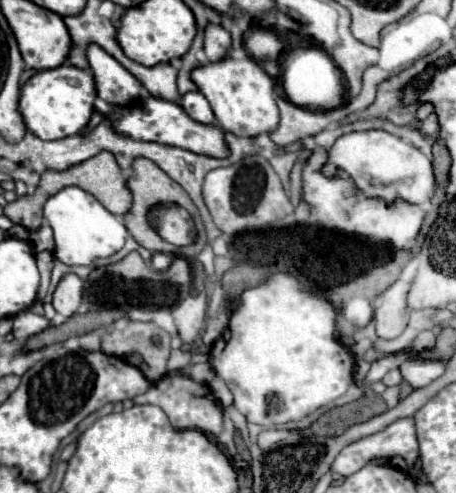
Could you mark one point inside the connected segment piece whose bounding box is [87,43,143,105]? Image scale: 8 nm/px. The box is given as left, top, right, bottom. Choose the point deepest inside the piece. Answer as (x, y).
(114, 84)

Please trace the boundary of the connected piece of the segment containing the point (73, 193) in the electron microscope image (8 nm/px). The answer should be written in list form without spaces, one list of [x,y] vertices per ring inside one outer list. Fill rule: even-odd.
[[[65,187],[53,197],[49,197],[43,209],[43,219],[47,219],[49,227],[53,229],[55,259],[69,267],[73,265],[87,267],[87,265],[93,265],[99,257],[115,255],[123,247],[129,235],[121,217],[109,213],[91,193],[79,187]]]

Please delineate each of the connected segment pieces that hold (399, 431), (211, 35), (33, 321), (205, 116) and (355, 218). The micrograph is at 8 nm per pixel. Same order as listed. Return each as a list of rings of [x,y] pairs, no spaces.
[[[399,419],[395,423],[391,423],[389,427],[385,427],[383,431],[375,433],[375,435],[369,435],[365,439],[359,439],[347,447],[341,449],[341,453],[337,455],[337,459],[333,461],[331,465],[331,473],[339,473],[343,477],[359,471],[361,467],[365,467],[371,459],[393,459],[393,457],[403,457],[407,461],[409,467],[413,467],[419,459],[419,449],[417,449],[417,435],[415,435],[415,425],[413,425],[413,419]]]
[[[207,23],[205,27],[205,53],[209,61],[219,61],[227,55],[231,45],[231,35],[217,23]]]
[[[21,311],[13,319],[13,337],[17,341],[25,341],[27,337],[49,327],[49,321],[43,315],[35,315],[31,311]]]
[[[191,91],[191,93],[185,93],[181,97],[181,107],[185,109],[185,113],[197,121],[197,123],[205,123],[205,125],[215,125],[215,115],[209,107],[209,101],[205,99],[205,95],[201,91]]]
[[[327,149],[313,151],[303,165],[303,201],[309,205],[311,215],[317,223],[329,231],[341,231],[351,235],[363,235],[375,243],[389,243],[395,249],[409,249],[415,245],[417,233],[425,219],[425,209],[421,205],[409,205],[407,201],[381,201],[377,197],[365,197],[353,179],[343,169],[337,169],[333,175],[325,175],[323,167],[329,161]]]

